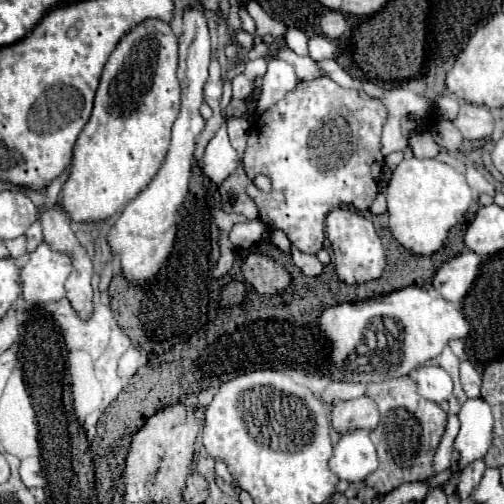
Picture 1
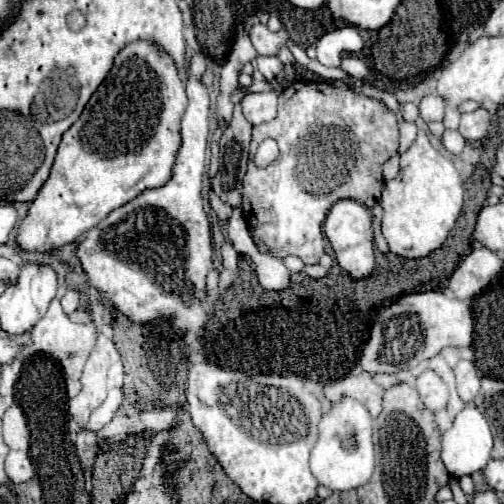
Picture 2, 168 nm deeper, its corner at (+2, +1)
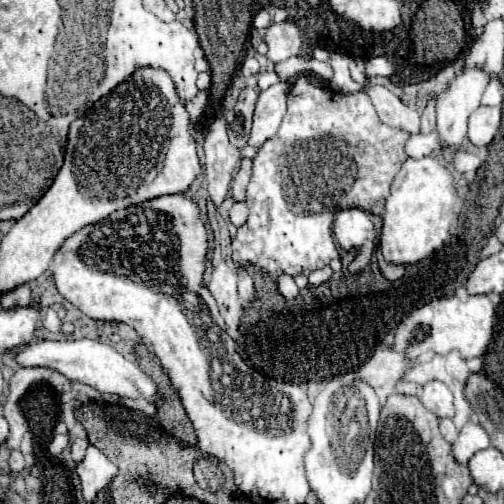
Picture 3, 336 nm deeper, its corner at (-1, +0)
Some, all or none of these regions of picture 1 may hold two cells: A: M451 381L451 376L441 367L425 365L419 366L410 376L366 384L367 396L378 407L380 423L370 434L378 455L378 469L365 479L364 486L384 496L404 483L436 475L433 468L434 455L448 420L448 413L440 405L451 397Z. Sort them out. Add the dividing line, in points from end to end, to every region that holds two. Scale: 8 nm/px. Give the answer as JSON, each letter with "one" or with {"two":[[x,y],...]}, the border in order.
{"A":{"two":[[413,375],[417,392],[424,398],[433,400],[439,405]]}}

